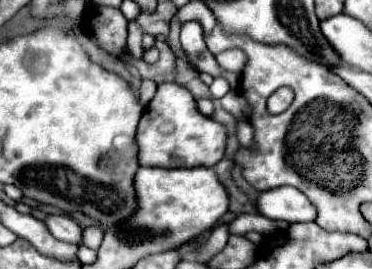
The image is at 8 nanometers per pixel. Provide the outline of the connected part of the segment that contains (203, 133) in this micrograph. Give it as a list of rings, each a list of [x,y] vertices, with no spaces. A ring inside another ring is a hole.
[[[163,82],[157,86],[155,100],[151,100],[143,112],[143,118],[137,128],[137,144],[141,166],[215,166],[225,154],[227,128],[211,118],[201,116],[193,94],[185,86],[177,82]]]

